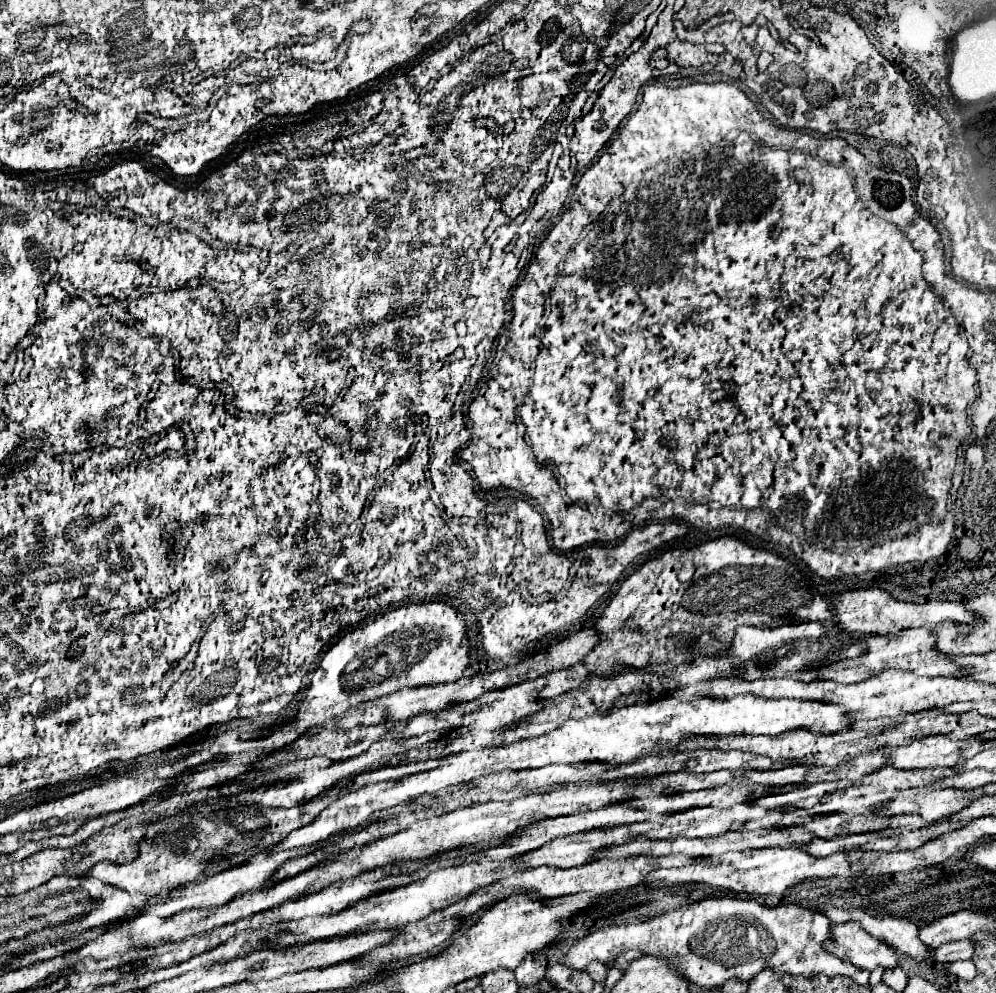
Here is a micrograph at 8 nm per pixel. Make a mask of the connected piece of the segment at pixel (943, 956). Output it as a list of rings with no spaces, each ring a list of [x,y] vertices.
[[[964,939],[964,941],[952,941],[944,943],[934,951],[934,961],[936,963],[948,963],[948,961],[960,961],[960,959],[972,959],[974,945]]]

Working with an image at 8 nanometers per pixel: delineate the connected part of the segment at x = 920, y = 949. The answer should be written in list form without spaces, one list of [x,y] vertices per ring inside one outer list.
[[[854,911],[852,921],[860,923],[862,929],[880,937],[880,941],[896,947],[896,951],[906,953],[908,957],[912,957],[918,963],[922,963],[930,957],[930,951],[918,939],[918,927],[908,919],[896,919],[896,917],[880,919],[880,917],[870,917],[862,911]]]

